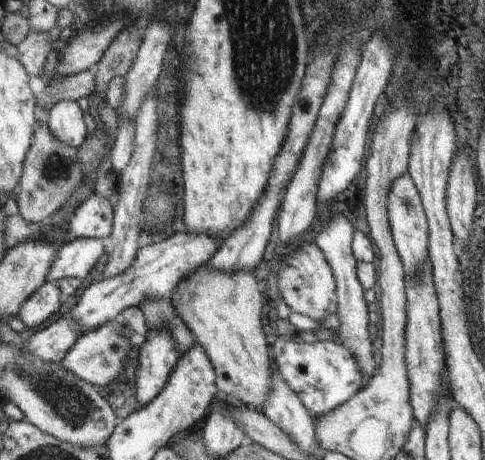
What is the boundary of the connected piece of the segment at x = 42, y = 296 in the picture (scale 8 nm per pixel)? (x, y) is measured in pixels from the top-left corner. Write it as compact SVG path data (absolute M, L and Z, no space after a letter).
M48 281L22 303L17 316L26 328L36 328L58 312L63 300L55 281Z

